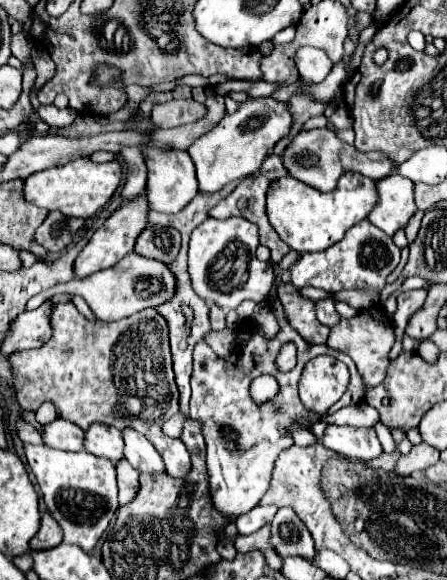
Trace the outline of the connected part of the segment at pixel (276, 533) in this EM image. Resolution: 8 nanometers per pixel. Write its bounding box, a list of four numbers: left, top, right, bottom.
[271,507,315,559]

